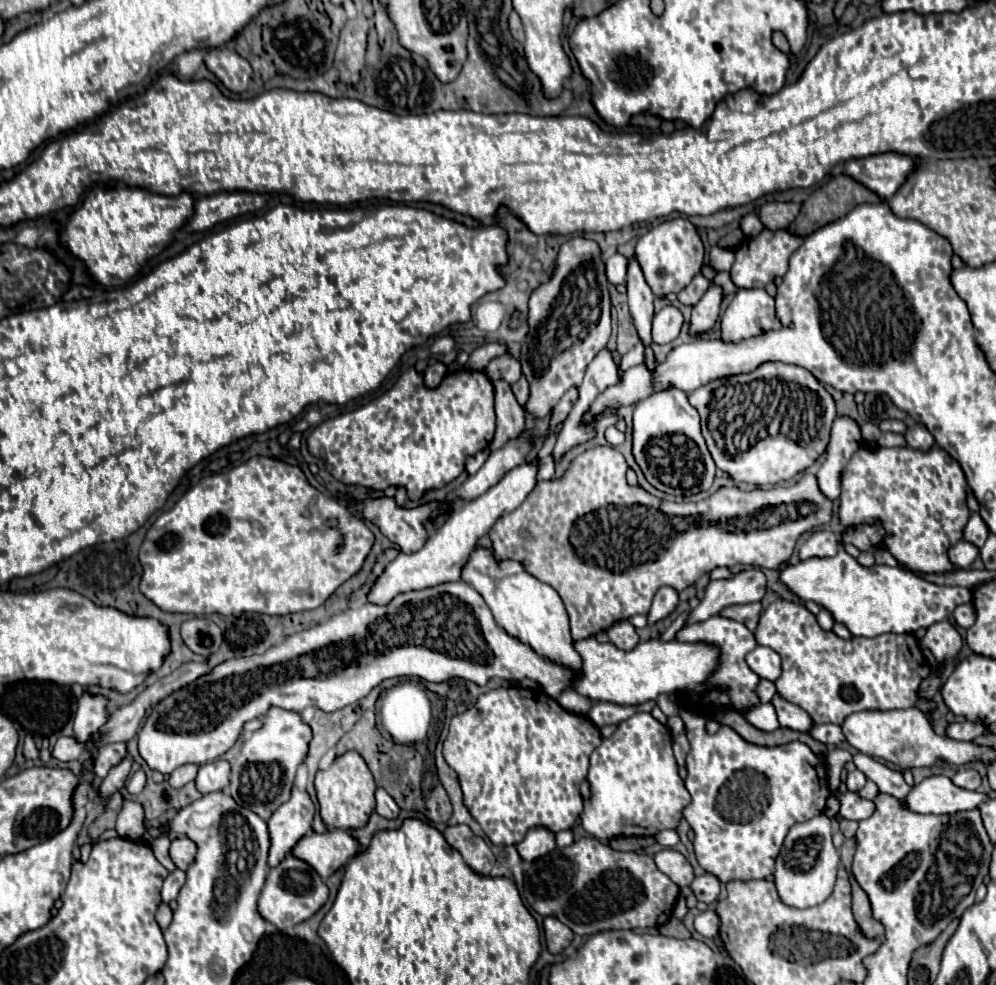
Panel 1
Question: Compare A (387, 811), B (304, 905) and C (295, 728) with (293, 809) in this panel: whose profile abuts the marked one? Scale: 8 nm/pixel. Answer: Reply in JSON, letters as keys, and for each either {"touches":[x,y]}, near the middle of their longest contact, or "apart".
{"A":"apart","B":{"touches":[279,861]},"C":{"touches":[281,803]}}

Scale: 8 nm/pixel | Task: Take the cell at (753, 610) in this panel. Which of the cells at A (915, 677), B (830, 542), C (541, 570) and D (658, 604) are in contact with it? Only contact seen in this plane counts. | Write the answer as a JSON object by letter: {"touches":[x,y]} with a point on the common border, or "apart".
{"A":{"touches":[757,621]},"B":"apart","C":"apart","D":"apart"}

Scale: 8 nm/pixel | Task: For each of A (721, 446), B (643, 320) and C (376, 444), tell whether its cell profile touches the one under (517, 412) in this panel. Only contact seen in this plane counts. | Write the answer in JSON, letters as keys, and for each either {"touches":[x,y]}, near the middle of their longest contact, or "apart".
{"A":"apart","B":"apart","C":{"touches":[494,413]}}

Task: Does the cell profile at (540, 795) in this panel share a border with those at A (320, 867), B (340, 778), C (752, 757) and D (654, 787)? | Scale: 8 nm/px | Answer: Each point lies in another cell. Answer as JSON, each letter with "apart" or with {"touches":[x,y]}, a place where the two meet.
{"A":"apart","B":"apart","C":"apart","D":{"touches":[590,754]}}

